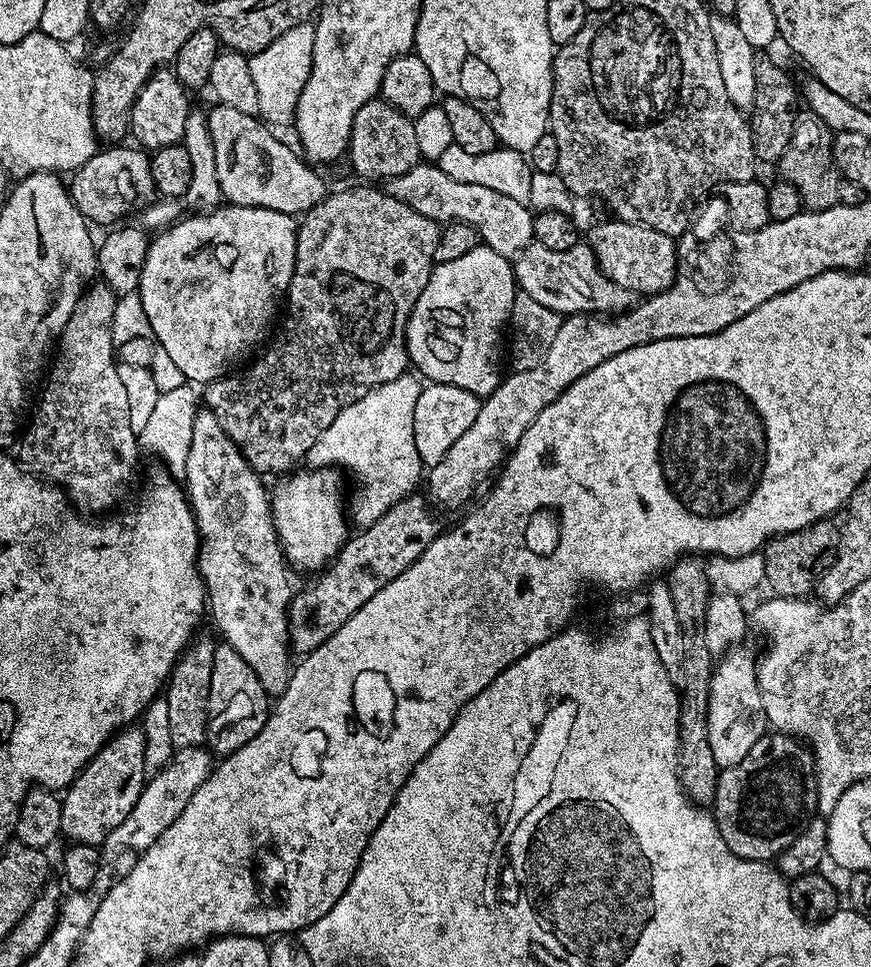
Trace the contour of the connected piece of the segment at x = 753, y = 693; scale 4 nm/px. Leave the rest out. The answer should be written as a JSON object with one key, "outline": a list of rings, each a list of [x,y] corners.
{"outline":[[[740,646],[727,653],[715,665],[710,682],[709,694],[709,742],[714,758],[721,769],[733,768],[752,747],[753,737],[748,737],[752,728],[752,708],[763,709],[760,686],[756,677],[757,657],[747,652],[747,647]]]}

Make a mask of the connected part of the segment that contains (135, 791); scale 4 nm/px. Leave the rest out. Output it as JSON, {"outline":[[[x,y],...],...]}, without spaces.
{"outline":[[[136,726],[119,729],[112,739],[100,747],[98,754],[94,754],[91,762],[80,770],[63,793],[60,806],[63,839],[72,844],[100,846],[115,828],[126,822],[126,814],[134,810],[134,802],[138,802],[146,783],[144,752],[149,747],[149,741]]]}

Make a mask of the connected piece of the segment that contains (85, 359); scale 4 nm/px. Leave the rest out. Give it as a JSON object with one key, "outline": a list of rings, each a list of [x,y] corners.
{"outline":[[[96,283],[78,298],[74,314],[70,314],[66,326],[60,332],[58,351],[51,361],[50,371],[43,385],[44,397],[41,398],[28,429],[27,424],[23,429],[22,439],[18,444],[21,456],[19,459],[35,475],[63,489],[69,501],[84,514],[100,514],[96,512],[114,507],[123,498],[124,491],[136,472],[136,459],[142,455],[138,435],[131,429],[129,399],[119,378],[118,360],[114,355],[111,336],[118,296],[107,284]]]}

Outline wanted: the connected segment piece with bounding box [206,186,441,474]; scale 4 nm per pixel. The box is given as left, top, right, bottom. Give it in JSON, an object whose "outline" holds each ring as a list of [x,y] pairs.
{"outline":[[[360,186],[364,188],[344,188],[341,192],[329,191],[322,202],[318,202],[309,212],[303,213],[296,230],[296,257],[294,258],[294,274],[286,293],[286,308],[288,304],[288,317],[284,325],[275,333],[271,341],[272,348],[263,349],[264,357],[235,384],[232,378],[213,380],[207,385],[207,407],[222,422],[222,430],[230,434],[230,438],[240,448],[240,452],[246,458],[246,462],[255,472],[267,474],[267,472],[289,471],[300,458],[307,457],[309,450],[315,446],[320,435],[330,430],[330,422],[338,418],[338,414],[346,406],[358,402],[371,388],[382,386],[386,382],[394,382],[394,378],[405,375],[409,371],[410,361],[408,347],[404,341],[404,328],[408,325],[410,314],[414,310],[414,302],[418,302],[418,294],[424,289],[422,278],[427,277],[430,265],[433,263],[432,255],[436,249],[436,243],[440,237],[441,225],[437,221],[426,218],[415,212],[406,202],[394,198],[387,190],[378,189],[376,186]]]}

